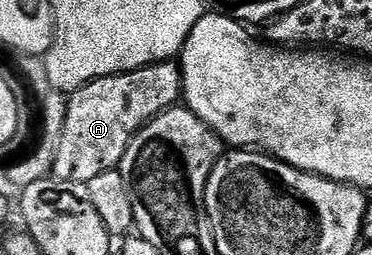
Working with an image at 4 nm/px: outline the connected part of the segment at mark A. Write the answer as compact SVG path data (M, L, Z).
M173 60L157 62L154 66L144 66L138 70L103 76L99 80L88 82L69 98L67 124L63 124L63 140L59 140L59 152L55 156L52 177L88 184L102 172L118 169L133 137L152 118L159 116L169 107L178 105L181 97L181 67Z

